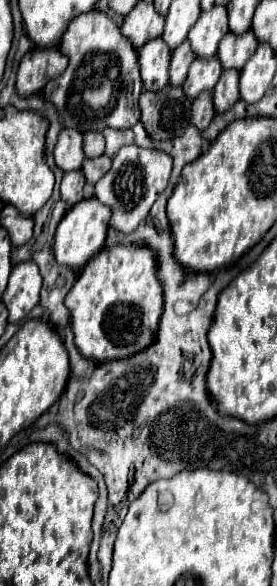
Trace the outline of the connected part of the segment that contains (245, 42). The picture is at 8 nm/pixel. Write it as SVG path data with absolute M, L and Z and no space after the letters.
M252 30L244 32L244 34L232 34L228 32L220 46L218 46L218 58L222 62L222 68L236 68L242 70L242 66L250 60L250 56L256 52L258 40L254 36Z

